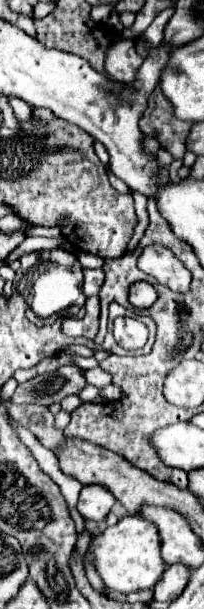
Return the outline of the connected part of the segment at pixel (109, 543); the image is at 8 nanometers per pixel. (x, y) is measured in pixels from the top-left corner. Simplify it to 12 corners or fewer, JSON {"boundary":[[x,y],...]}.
{"boundary":[[125,516],[89,544],[117,592],[153,590],[165,562],[159,530]]}

